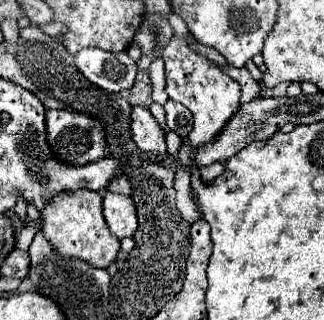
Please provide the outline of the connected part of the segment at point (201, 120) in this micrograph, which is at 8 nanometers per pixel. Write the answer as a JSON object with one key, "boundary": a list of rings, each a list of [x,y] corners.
{"boundary":[[[173,37],[167,47],[163,49],[163,61],[165,61],[165,79],[167,79],[167,95],[173,101],[183,103],[195,121],[193,131],[189,133],[189,143],[193,149],[199,149],[207,143],[211,143],[229,123],[229,119],[239,111],[239,83],[233,81],[229,75],[225,75],[215,63],[207,61],[205,57],[193,53],[183,39]]]}

